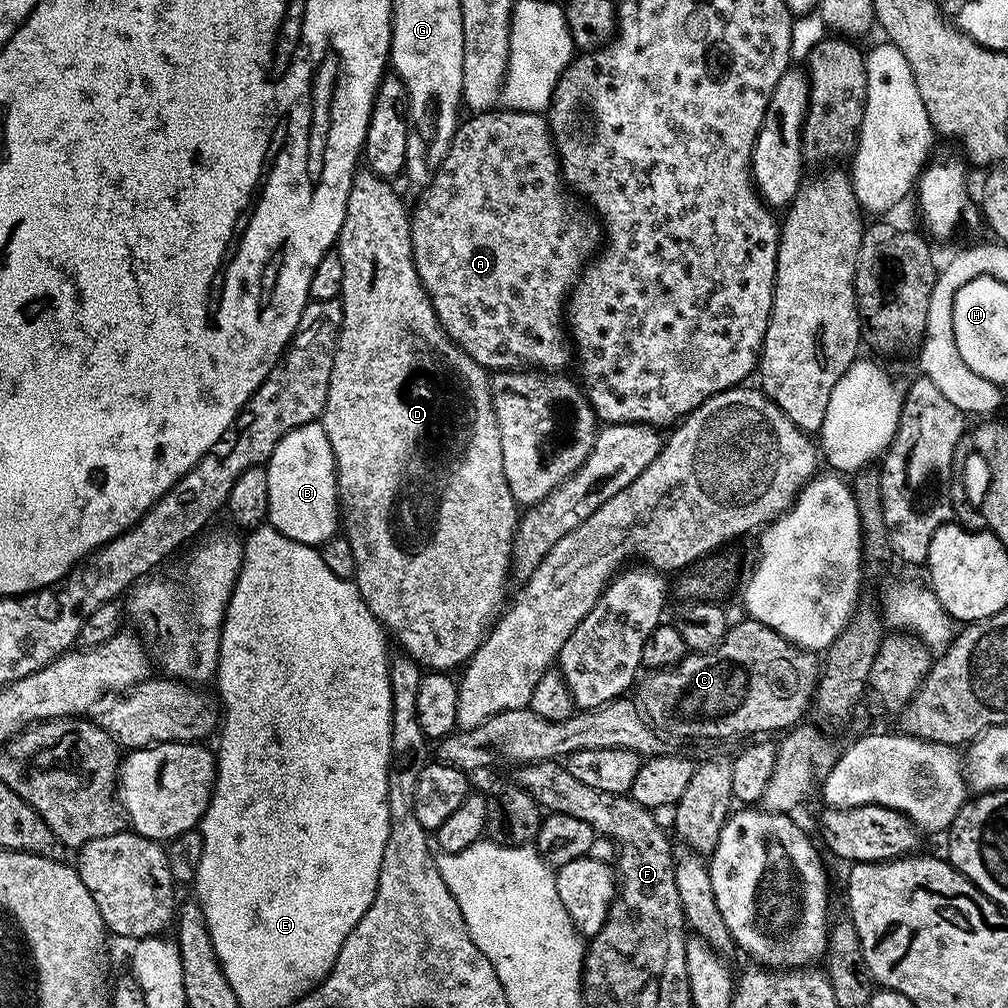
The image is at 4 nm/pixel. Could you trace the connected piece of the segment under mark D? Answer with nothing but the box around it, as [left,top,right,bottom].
[318,167,518,672]

